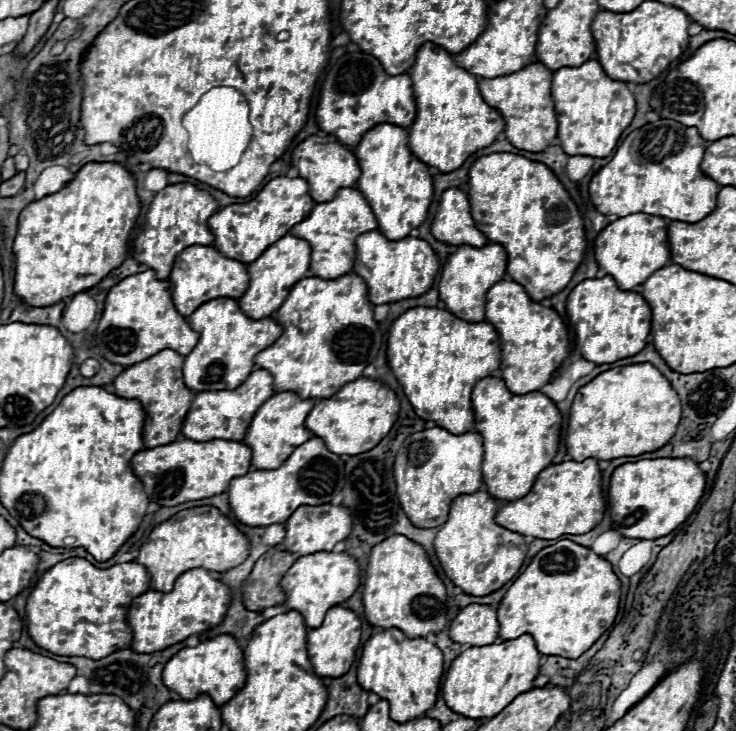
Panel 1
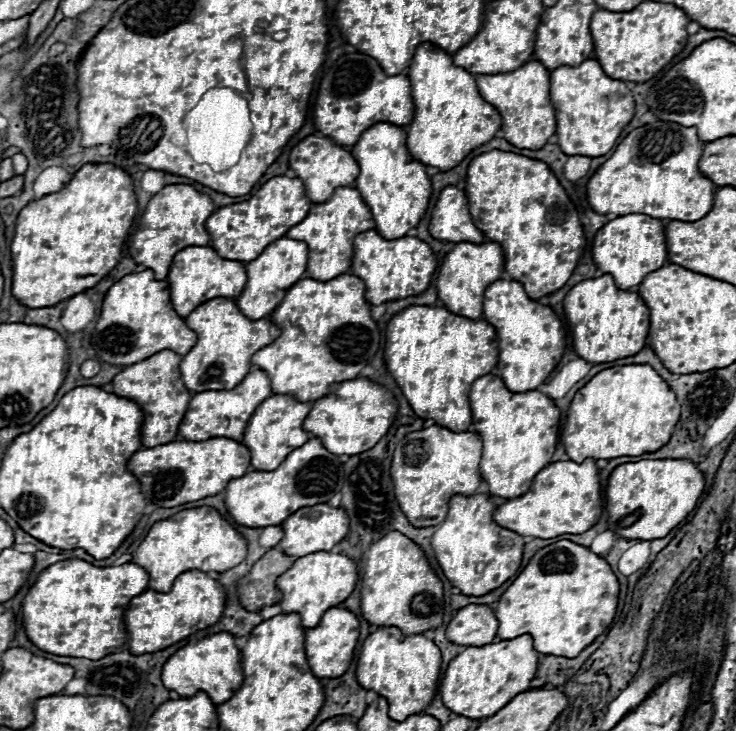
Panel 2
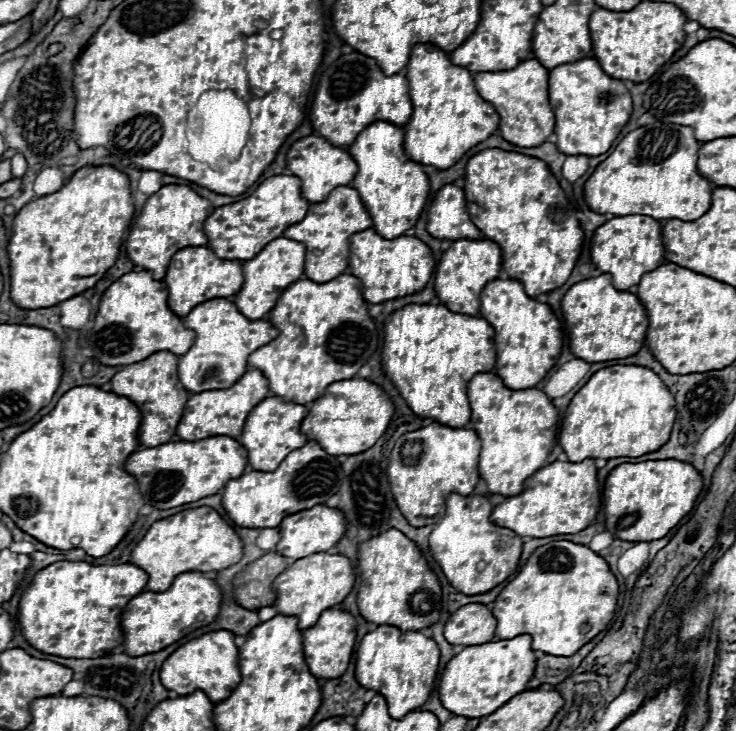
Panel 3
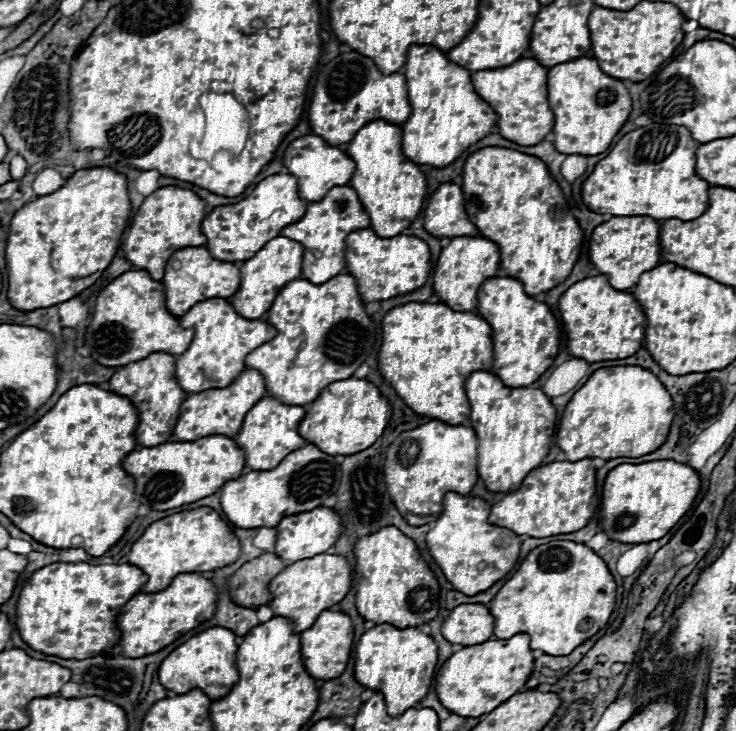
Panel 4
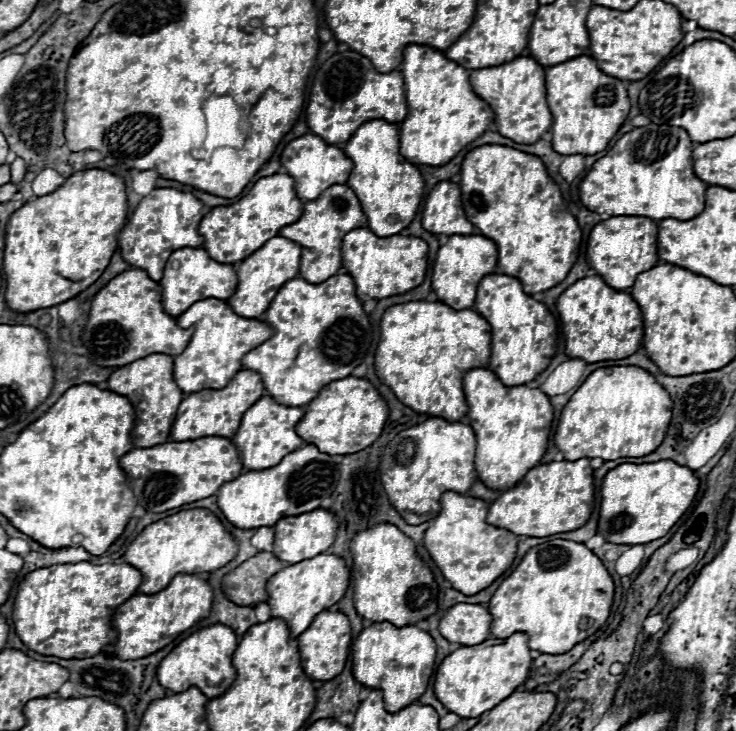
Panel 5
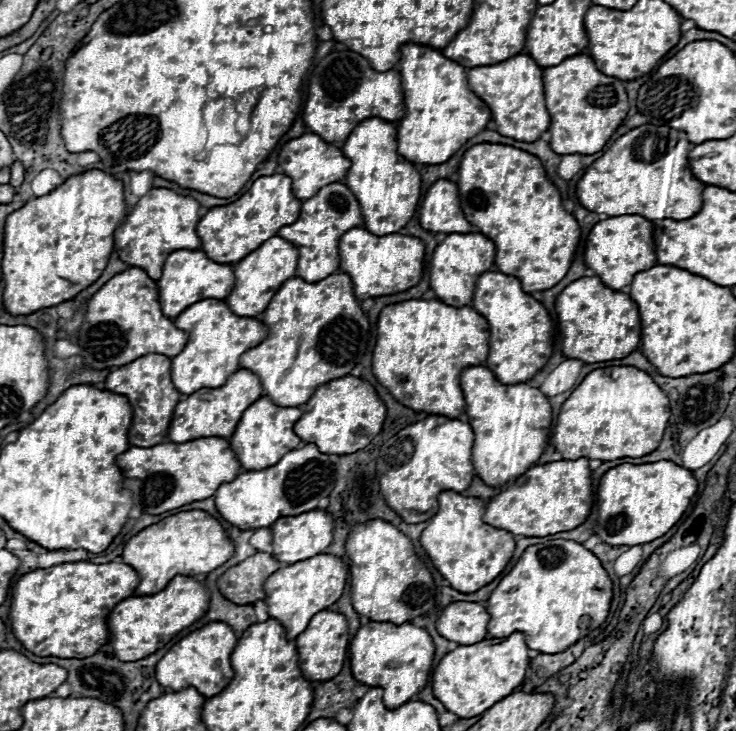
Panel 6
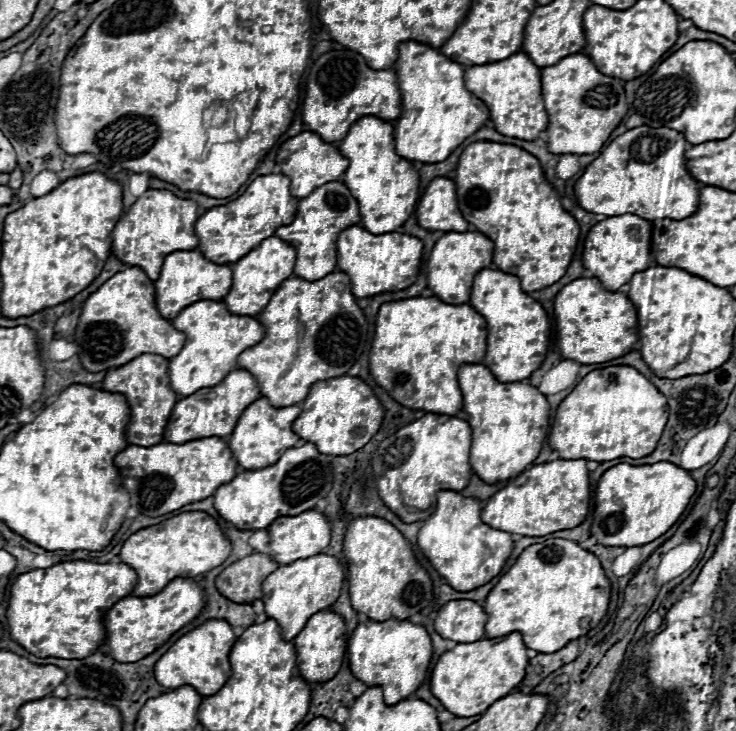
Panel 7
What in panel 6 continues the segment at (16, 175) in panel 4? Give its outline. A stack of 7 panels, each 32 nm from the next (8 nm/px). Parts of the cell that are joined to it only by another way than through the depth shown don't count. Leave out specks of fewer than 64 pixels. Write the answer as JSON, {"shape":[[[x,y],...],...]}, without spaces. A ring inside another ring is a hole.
{"shape":[[[16,160],[13,166],[10,169],[11,176],[10,176],[10,185],[14,187],[18,187],[22,184],[24,181],[24,174],[25,169],[22,165],[22,163],[19,160]]]}

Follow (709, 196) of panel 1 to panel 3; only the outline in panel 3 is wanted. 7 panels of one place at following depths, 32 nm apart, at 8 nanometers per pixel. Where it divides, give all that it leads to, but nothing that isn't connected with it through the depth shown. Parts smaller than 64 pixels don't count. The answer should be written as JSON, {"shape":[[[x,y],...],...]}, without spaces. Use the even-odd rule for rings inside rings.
{"shape":[[[654,122],[628,132],[614,152],[598,164],[584,184],[584,198],[598,214],[644,214],[656,220],[692,222],[704,216],[712,204],[714,184],[698,174],[698,150],[702,144],[688,126]]]}

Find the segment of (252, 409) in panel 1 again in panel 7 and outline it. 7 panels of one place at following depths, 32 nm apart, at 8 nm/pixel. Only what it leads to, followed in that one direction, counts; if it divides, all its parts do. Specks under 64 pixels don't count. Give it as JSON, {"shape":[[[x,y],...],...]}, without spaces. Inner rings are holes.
{"shape":[[[234,370],[232,374],[228,374],[228,378],[224,378],[220,386],[200,388],[194,394],[178,400],[168,420],[164,438],[166,442],[182,444],[182,442],[198,440],[198,438],[230,436],[234,432],[234,426],[240,414],[258,398],[260,398],[260,388],[256,386],[256,378],[252,378],[252,374],[248,374],[246,370]]]}

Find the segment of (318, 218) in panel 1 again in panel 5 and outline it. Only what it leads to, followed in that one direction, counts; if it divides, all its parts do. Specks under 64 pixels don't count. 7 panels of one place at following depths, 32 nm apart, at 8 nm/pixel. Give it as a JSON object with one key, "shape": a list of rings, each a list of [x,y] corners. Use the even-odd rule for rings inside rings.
{"shape":[[[336,184],[324,190],[324,194],[318,200],[306,202],[306,208],[300,220],[284,226],[284,230],[280,230],[280,236],[290,238],[292,242],[298,242],[302,246],[300,278],[312,284],[320,284],[342,270],[342,238],[348,232],[356,228],[366,228],[366,226],[368,226],[368,218],[362,212],[360,200],[356,198],[354,190],[348,188],[346,184],[344,186]]]}

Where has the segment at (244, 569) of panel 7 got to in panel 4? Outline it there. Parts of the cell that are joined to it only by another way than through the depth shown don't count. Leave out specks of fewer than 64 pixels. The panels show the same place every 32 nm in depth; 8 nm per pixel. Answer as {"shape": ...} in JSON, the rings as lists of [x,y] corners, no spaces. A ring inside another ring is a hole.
{"shape":[[[266,552],[250,562],[246,562],[234,576],[230,576],[232,600],[244,608],[258,608],[272,602],[268,584],[276,574],[280,574],[288,562],[284,562],[274,552]]]}

